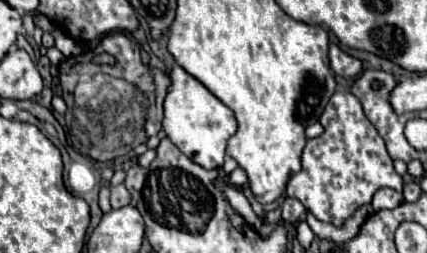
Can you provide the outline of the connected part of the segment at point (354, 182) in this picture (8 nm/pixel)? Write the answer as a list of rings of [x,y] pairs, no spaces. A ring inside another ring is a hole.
[[[335,91],[319,123],[325,127],[323,135],[307,139],[301,159],[303,169],[293,175],[287,185],[287,195],[299,199],[319,221],[341,227],[343,221],[361,205],[371,203],[371,197],[377,189],[403,189],[403,179],[393,167],[385,141],[369,123],[359,99],[351,91]]]

